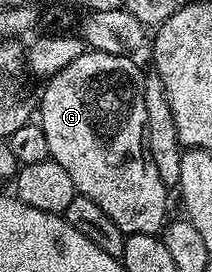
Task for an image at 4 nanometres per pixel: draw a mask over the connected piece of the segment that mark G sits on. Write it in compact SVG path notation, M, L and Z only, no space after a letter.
M85 51L68 63L59 73L45 83L46 90L40 93L40 124L48 138L50 160L60 163L72 179L75 190L81 196L92 199L116 227L127 235L132 233L157 234L167 224L166 193L168 186L160 179L156 163L146 147L146 112L144 111L143 70L138 70L133 56L104 54Z

